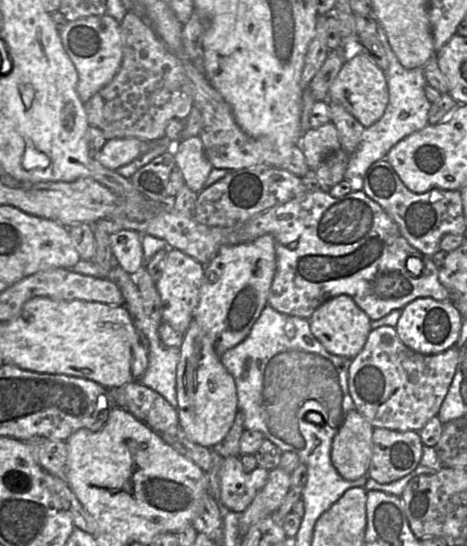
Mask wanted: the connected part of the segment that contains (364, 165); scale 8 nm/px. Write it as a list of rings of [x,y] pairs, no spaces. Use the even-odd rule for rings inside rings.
[[[385,37],[385,39],[389,47],[389,49],[384,49],[389,62],[388,69],[385,72],[389,102],[383,116],[376,123],[365,128],[357,149],[352,154],[349,154],[344,180],[364,177],[366,171],[373,163],[381,159],[386,159],[387,153],[394,145],[429,124],[428,115],[431,102],[425,95],[427,82],[423,68],[404,68],[393,51],[388,37]]]

